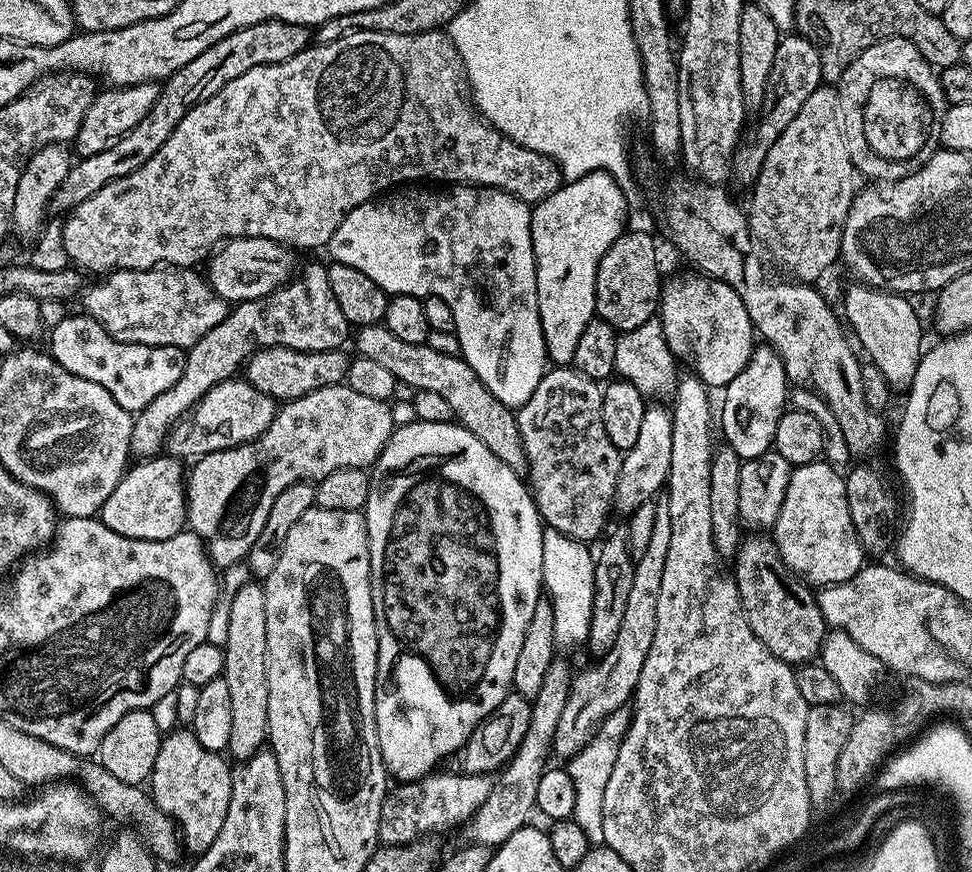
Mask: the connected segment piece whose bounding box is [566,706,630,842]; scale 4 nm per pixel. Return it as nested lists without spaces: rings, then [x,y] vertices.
[[[623,706],[609,713],[566,764],[570,778],[574,782],[574,810],[571,818],[585,831],[590,842],[600,842],[604,838],[602,802],[606,798],[606,782],[610,782],[610,770],[614,770],[614,762],[618,758],[620,744],[628,733],[629,723],[630,712],[627,707]]]

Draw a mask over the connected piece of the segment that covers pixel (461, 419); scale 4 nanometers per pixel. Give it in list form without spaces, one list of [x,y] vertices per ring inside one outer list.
[[[383,323],[366,324],[359,329],[356,336],[356,348],[372,364],[377,364],[384,372],[389,372],[396,380],[401,380],[404,384],[413,384],[411,387],[416,390],[431,390],[434,394],[442,394],[446,402],[450,402],[450,410],[453,417],[478,442],[482,442],[514,474],[523,477],[528,471],[528,459],[526,450],[522,446],[522,438],[518,430],[516,412],[508,408],[474,374],[471,366],[459,355],[439,353],[427,344],[411,344],[402,342],[395,334],[390,334],[390,330],[384,327]]]

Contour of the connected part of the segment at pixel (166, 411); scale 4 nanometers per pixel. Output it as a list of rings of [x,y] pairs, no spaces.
[[[322,263],[312,264],[300,280],[293,279],[281,288],[275,288],[268,296],[241,300],[229,311],[228,317],[214,330],[210,330],[184,357],[182,378],[170,386],[150,406],[135,413],[130,434],[130,453],[136,458],[161,455],[172,428],[184,420],[196,404],[214,386],[237,375],[247,365],[253,354],[262,348],[283,346],[303,352],[325,352],[343,345],[350,325],[330,290],[328,269]]]

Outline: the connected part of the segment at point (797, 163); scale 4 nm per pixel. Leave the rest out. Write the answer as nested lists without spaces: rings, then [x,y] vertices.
[[[821,86],[814,90],[814,94],[810,94],[810,98],[806,98],[806,102],[802,102],[802,110],[798,110],[798,114],[794,114],[794,122],[790,122],[790,126],[786,126],[786,130],[782,130],[782,134],[778,134],[778,138],[770,146],[770,150],[766,154],[766,162],[762,162],[762,170],[758,174],[755,184],[751,185],[752,201],[749,202],[748,208],[746,204],[746,215],[748,217],[748,228],[752,231],[753,237],[757,241],[764,243],[764,248],[785,268],[788,272],[793,272],[795,279],[800,282],[816,282],[816,279],[831,266],[840,260],[840,239],[842,238],[842,230],[846,226],[846,218],[848,211],[852,205],[852,200],[856,197],[858,191],[858,173],[856,167],[852,164],[852,159],[848,153],[848,147],[844,141],[844,125],[840,119],[840,93],[835,87]]]

